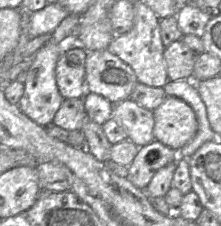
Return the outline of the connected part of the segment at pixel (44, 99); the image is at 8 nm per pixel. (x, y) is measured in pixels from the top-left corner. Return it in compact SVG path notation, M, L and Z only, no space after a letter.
M74 36L64 39L59 44L49 41L32 58L32 64L27 71L27 79L24 82L24 92L17 105L28 118L42 127L52 124L55 114L64 100L56 84L55 68L57 62L63 52L75 45L79 45L79 43L78 38L74 38Z

